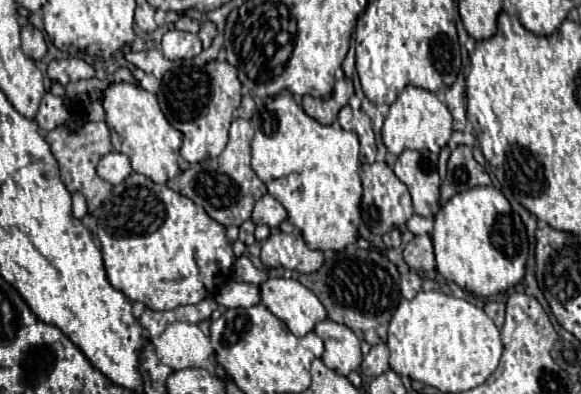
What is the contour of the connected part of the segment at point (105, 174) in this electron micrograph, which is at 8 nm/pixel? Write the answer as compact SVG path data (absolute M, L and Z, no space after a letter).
M111 151L99 161L97 175L111 185L119 185L125 177L131 175L131 161L127 155Z

